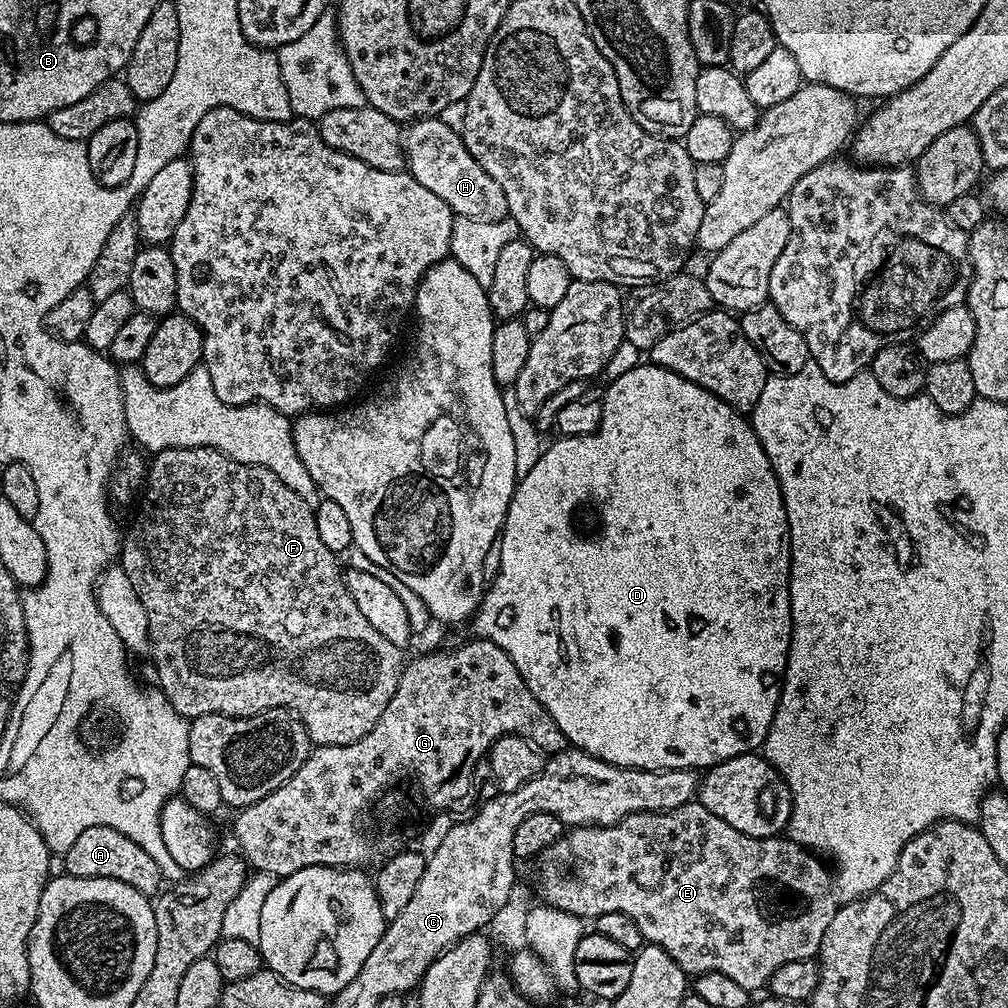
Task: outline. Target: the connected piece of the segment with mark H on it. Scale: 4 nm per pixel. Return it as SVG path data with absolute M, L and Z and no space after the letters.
M425 118L413 120L407 125L402 136L404 158L407 171L426 190L434 190L446 206L456 216L465 216L486 222L498 222L508 216L506 194L502 194L502 186L478 166L478 162L466 150L464 137L444 121L444 118Z

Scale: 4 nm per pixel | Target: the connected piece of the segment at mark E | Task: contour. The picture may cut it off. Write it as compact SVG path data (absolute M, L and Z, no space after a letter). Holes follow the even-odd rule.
M698 802L683 804L669 812L639 812L630 814L619 820L617 824L603 826L576 826L565 835L563 840L554 842L544 853L538 857L540 864L540 888L544 891L543 903L550 908L568 912L581 918L595 918L602 914L626 914L626 918L634 918L638 930L642 930L645 941L657 944L685 974L693 977L700 976L703 972L717 972L726 974L726 978L738 982L748 993L755 993L755 988L763 989L768 980L778 970L778 966L786 966L786 962L813 959L819 953L822 934L826 934L826 926L830 926L830 918L834 918L838 907L838 896L834 891L834 880L824 869L824 864L819 855L813 854L801 844L785 838L783 835L770 838L754 838L750 834L742 834L742 830L734 830L730 822L722 822L718 814L710 814L706 806ZM564 867L572 871L572 877L564 880Z

